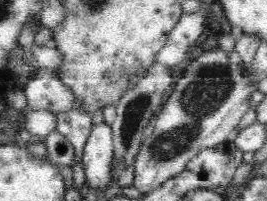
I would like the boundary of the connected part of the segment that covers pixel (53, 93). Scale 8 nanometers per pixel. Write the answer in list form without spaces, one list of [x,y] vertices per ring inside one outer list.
[[[36,69],[24,86],[27,110],[48,112],[56,115],[68,112],[72,108],[72,95],[70,91],[60,85],[60,79],[55,72]]]

